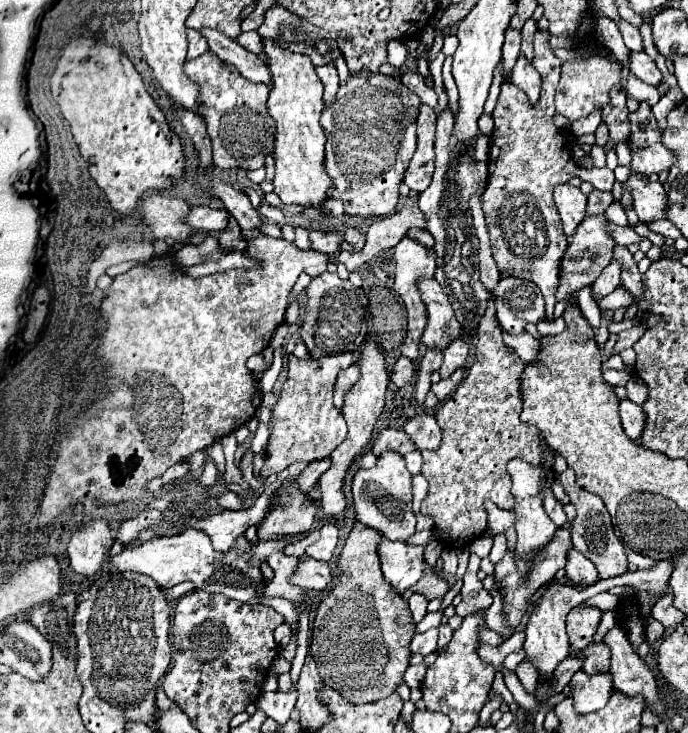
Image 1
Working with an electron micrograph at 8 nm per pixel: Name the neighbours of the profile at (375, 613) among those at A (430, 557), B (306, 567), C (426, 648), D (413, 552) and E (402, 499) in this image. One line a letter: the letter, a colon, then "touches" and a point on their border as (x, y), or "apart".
A: apart
B: touches (335, 581)
C: touches (410, 643)
D: touches (383, 575)
E: touches (370, 526)

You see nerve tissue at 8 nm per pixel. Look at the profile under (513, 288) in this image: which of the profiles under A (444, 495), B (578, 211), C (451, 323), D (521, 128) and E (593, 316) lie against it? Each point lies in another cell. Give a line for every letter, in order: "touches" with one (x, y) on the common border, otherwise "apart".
A: touches (495, 305)
B: apart
C: apart
D: touches (534, 283)
E: apart

